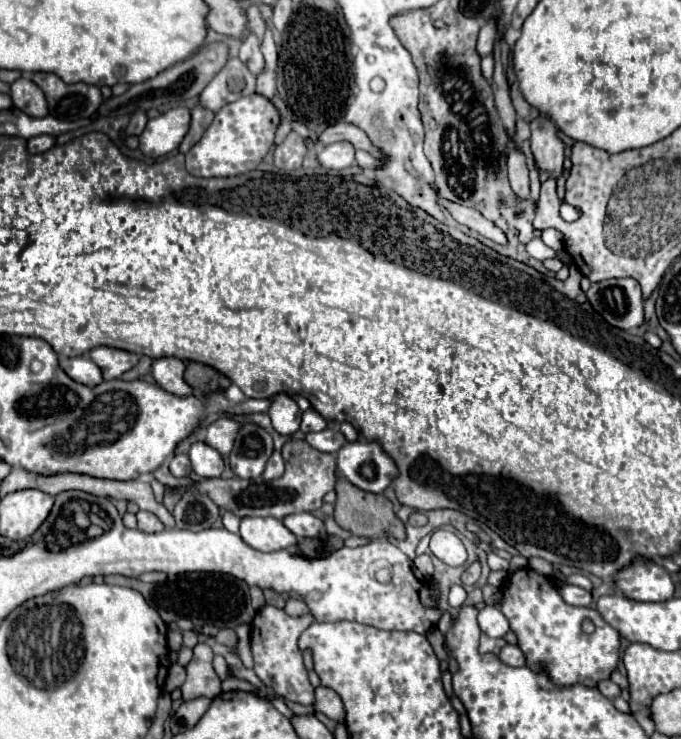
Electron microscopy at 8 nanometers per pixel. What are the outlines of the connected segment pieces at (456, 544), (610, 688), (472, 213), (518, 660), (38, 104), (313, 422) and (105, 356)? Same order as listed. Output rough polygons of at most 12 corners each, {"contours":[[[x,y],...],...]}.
{"contours":[[[433,531],[429,549],[451,567],[467,561],[453,531]],[[603,679],[597,683],[605,697],[613,699],[619,695],[617,687],[611,679]],[[453,201],[439,205],[457,223],[481,233],[483,237],[507,243],[503,231],[487,221],[479,211]],[[505,645],[499,659],[511,667],[525,665],[517,645]],[[27,77],[11,83],[11,99],[31,117],[49,113],[43,91]],[[315,411],[303,413],[301,431],[323,431],[327,421]],[[105,345],[89,357],[105,379],[121,377],[139,361],[137,353]]]}

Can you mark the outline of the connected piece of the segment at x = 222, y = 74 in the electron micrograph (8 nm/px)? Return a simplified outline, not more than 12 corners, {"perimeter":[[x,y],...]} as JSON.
{"perimeter":[[239,59],[213,77],[201,105],[225,103],[255,93],[255,75]]}

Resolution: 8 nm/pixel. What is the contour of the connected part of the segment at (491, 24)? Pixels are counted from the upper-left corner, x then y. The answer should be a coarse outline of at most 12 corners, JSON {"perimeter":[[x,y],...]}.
{"perimeter":[[497,21],[481,27],[477,39],[477,53],[481,57],[493,51]]}

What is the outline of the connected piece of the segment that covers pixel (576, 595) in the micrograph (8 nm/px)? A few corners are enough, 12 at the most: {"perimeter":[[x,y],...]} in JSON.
{"perimeter":[[561,585],[559,593],[567,605],[587,607],[591,593]]}

